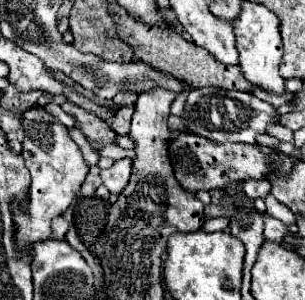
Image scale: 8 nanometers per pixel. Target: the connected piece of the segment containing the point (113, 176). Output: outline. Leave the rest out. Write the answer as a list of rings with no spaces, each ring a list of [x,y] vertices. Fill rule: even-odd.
[[[122,158],[122,160],[116,160],[114,166],[110,166],[108,170],[102,170],[100,176],[102,176],[102,182],[106,184],[106,188],[112,194],[120,194],[122,188],[128,184],[130,170],[132,170],[132,160],[130,158]]]

